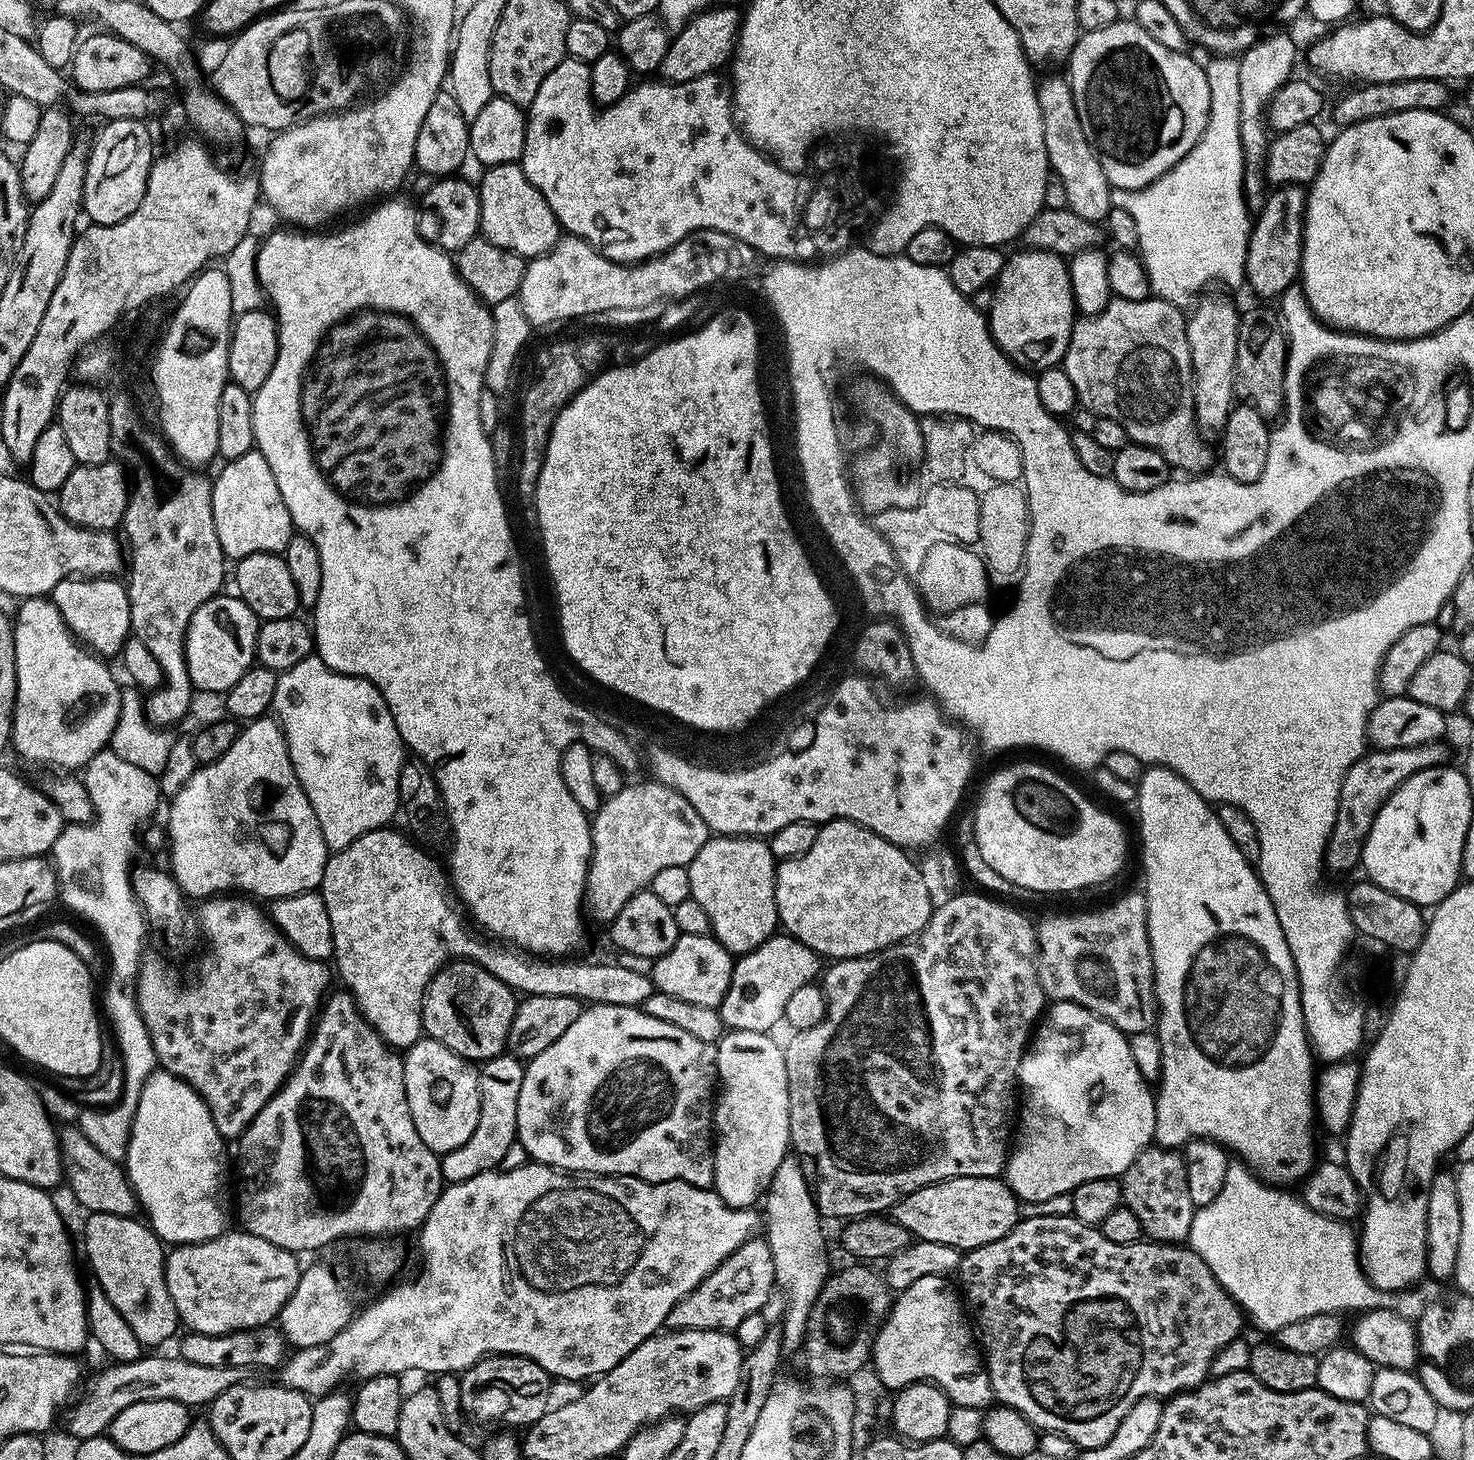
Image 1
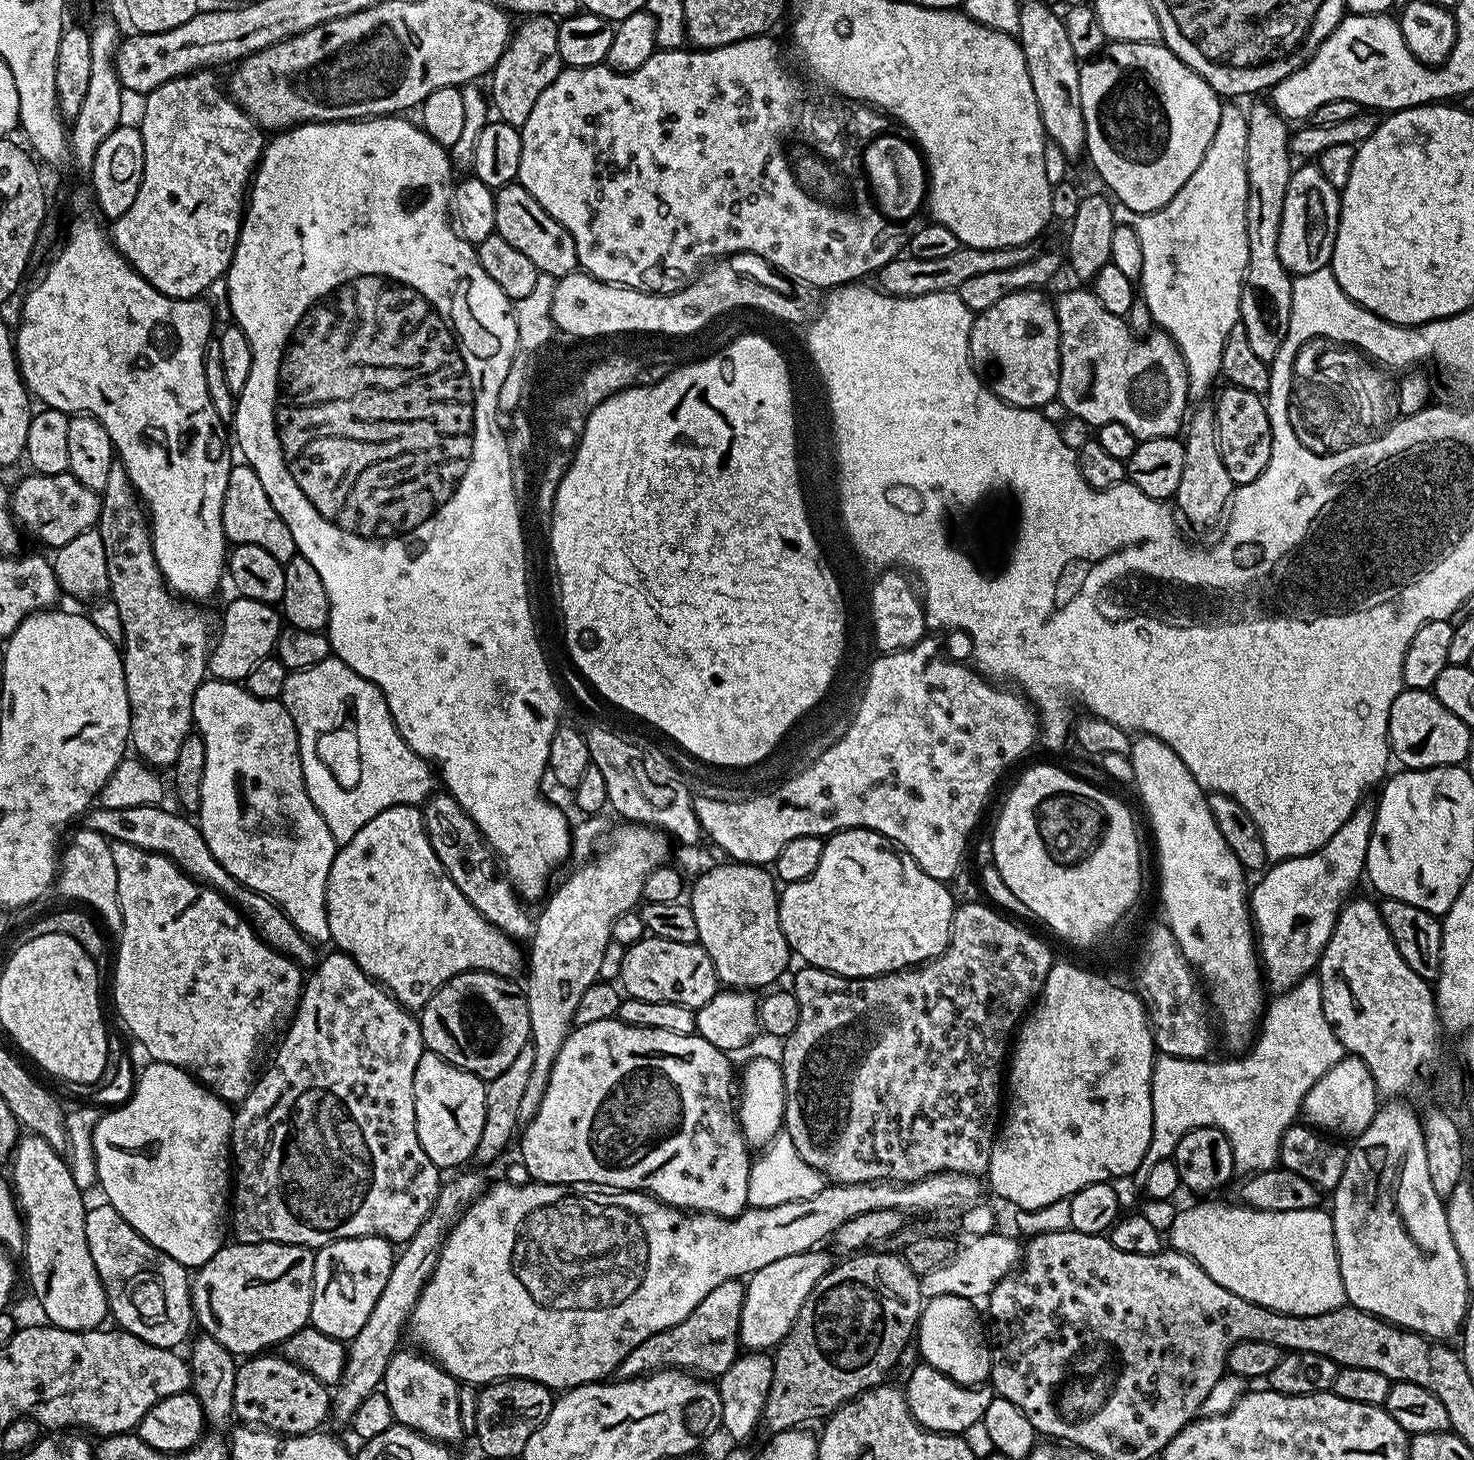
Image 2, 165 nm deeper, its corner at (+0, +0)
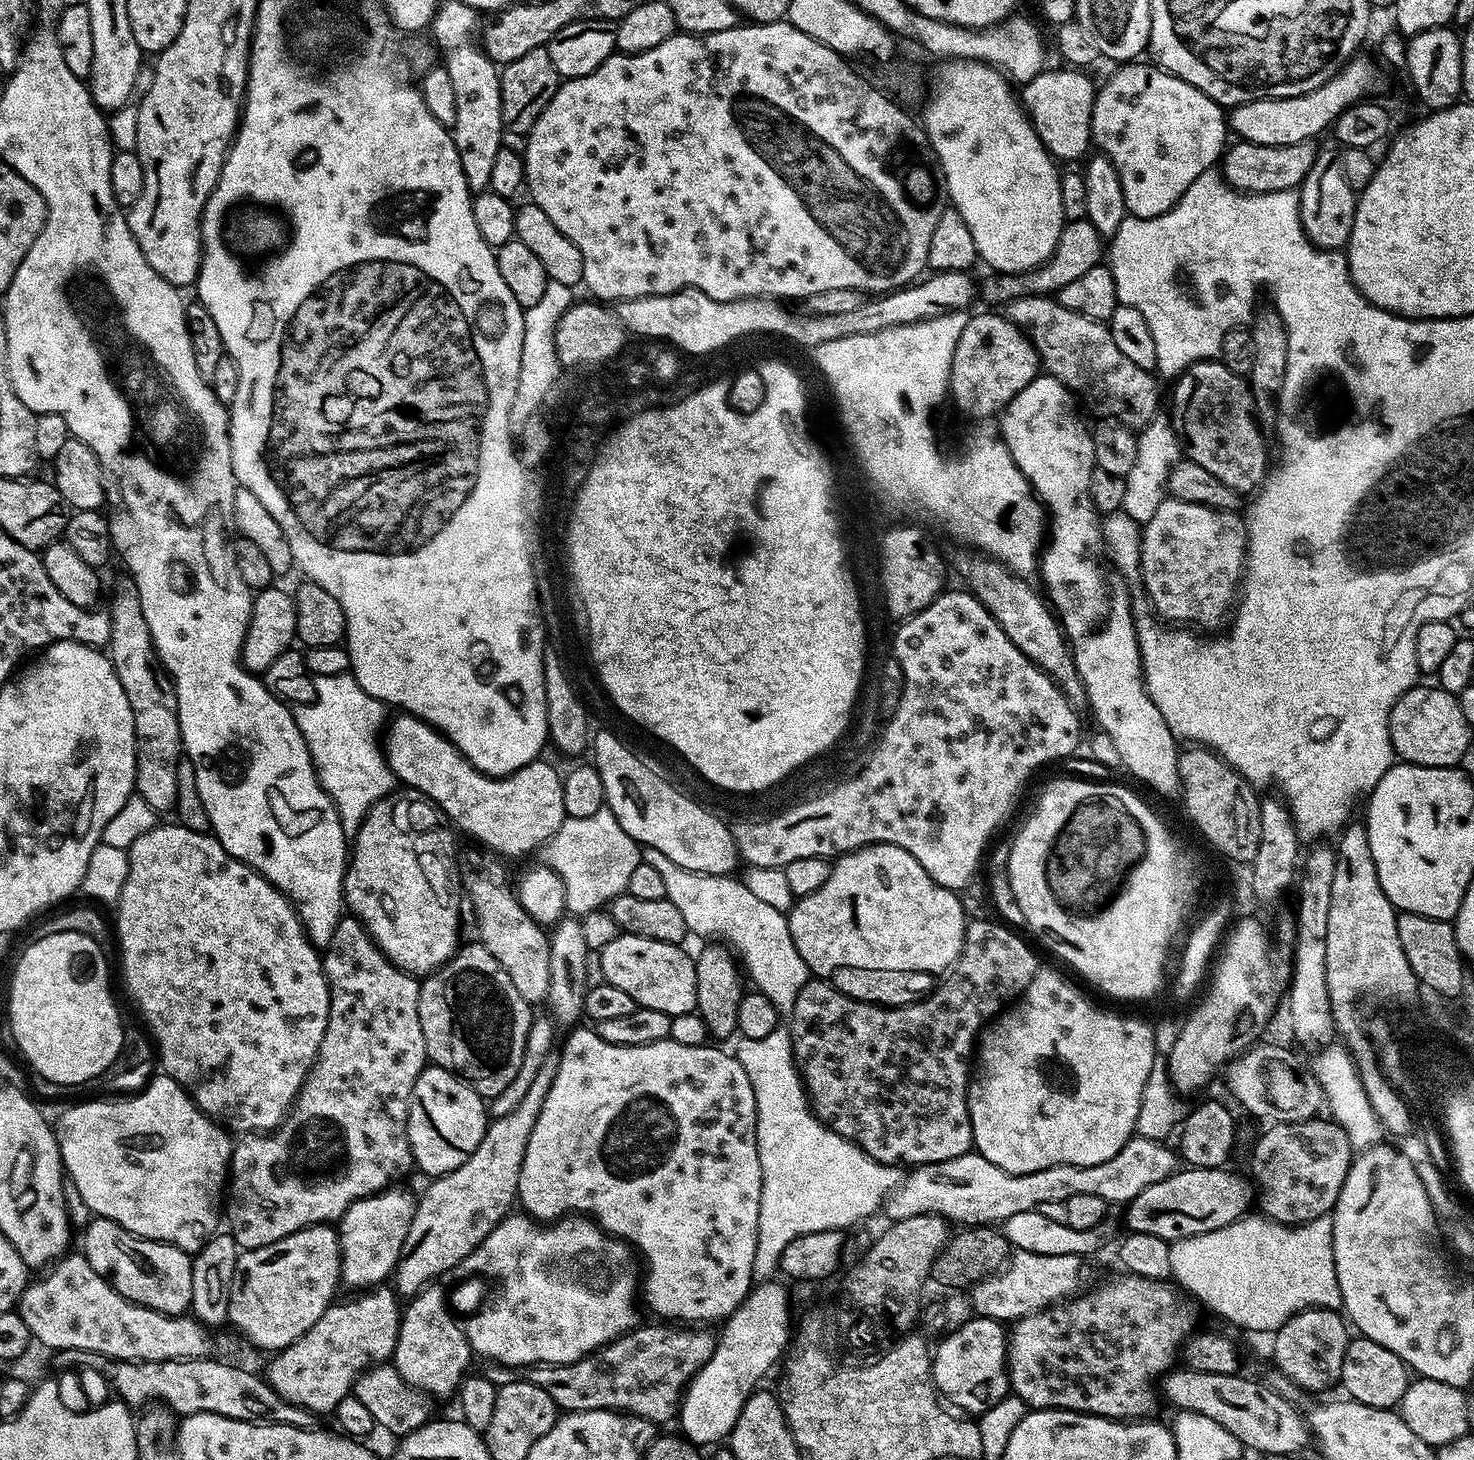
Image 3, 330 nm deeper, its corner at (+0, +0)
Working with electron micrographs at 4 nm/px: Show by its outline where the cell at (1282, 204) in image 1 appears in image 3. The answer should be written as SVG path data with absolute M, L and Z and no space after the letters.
M1323 149L1318 154L1314 166L1307 172L1306 178L1298 189L1298 195L1300 198L1299 219L1308 240L1318 248L1343 249L1353 232L1358 198L1346 182L1340 152L1337 149Z

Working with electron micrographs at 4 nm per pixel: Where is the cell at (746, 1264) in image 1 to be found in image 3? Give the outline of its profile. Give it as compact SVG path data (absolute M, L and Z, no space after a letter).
M652 1322L656 1324L648 1324L637 1326L632 1331L627 1332L624 1336L612 1340L605 1348L599 1348L597 1352L591 1352L586 1358L582 1358L578 1362L570 1362L569 1364L554 1364L551 1366L536 1366L531 1369L530 1379L532 1383L542 1386L542 1390L546 1390L546 1394L550 1394L550 1398L556 1403L557 1409L564 1412L581 1412L582 1410L610 1410L611 1412L626 1412L629 1416L640 1416L644 1420L651 1420L653 1425L660 1426L668 1419L675 1417L678 1412L677 1401L684 1395L688 1384L694 1379L695 1375L702 1370L706 1362L710 1360L710 1356L714 1354L717 1337L708 1333L711 1332L704 1326L673 1326L668 1322Z

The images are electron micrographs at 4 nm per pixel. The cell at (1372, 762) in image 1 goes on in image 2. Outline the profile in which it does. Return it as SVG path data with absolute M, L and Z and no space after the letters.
M1371 803L1357 804L1354 814L1350 814L1348 821L1338 830L1338 834L1334 834L1334 838L1330 838L1322 849L1324 864L1328 868L1303 868L1303 863L1295 860L1281 860L1273 863L1253 888L1251 885L1250 916L1254 921L1255 935L1258 937L1258 955L1266 969L1267 983L1269 985L1272 983L1277 988L1277 993L1287 992L1319 965L1326 942L1332 936L1340 909L1353 895L1352 887L1365 875L1364 863L1368 857L1370 834L1375 821L1376 810Z

